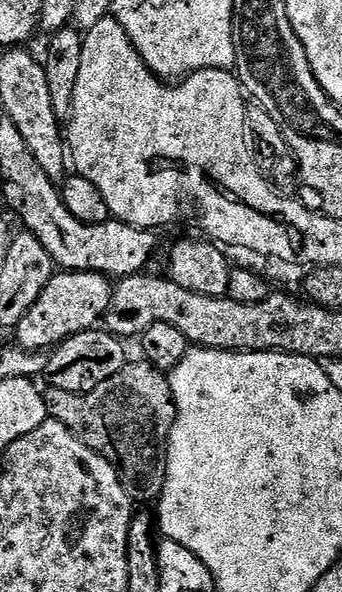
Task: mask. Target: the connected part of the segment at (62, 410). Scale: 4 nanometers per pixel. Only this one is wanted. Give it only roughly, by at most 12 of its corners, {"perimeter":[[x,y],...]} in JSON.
{"perimeter":[[131,360],[92,391],[51,388],[50,417],[152,500],[167,479],[170,377]]}

